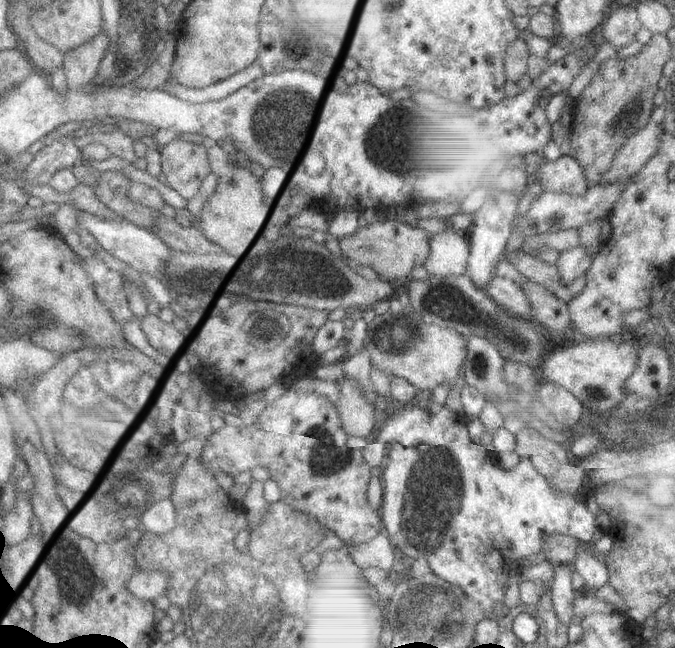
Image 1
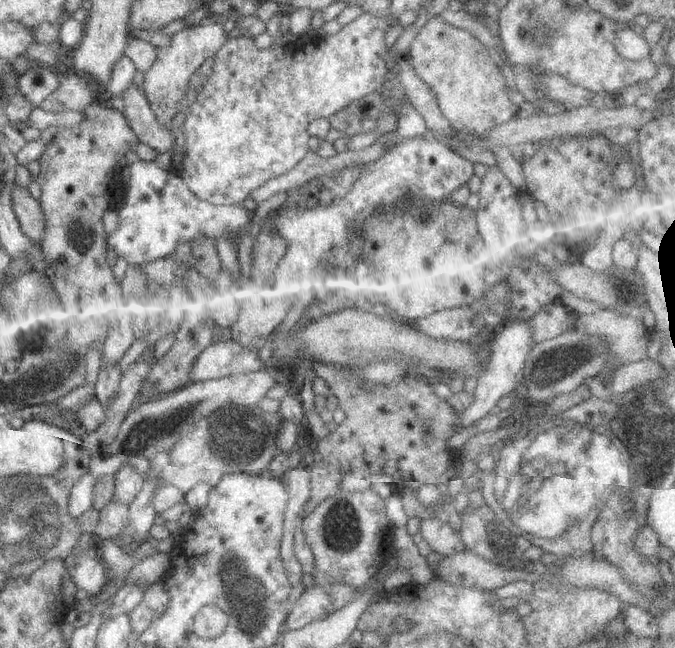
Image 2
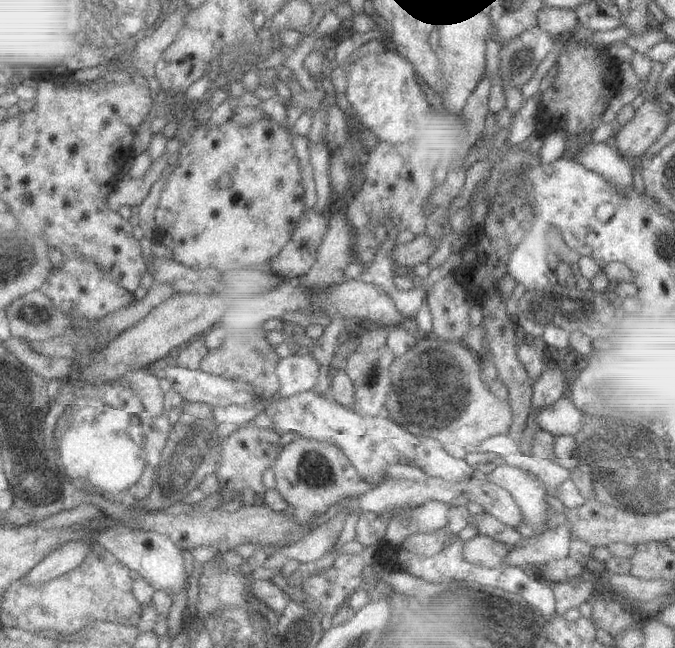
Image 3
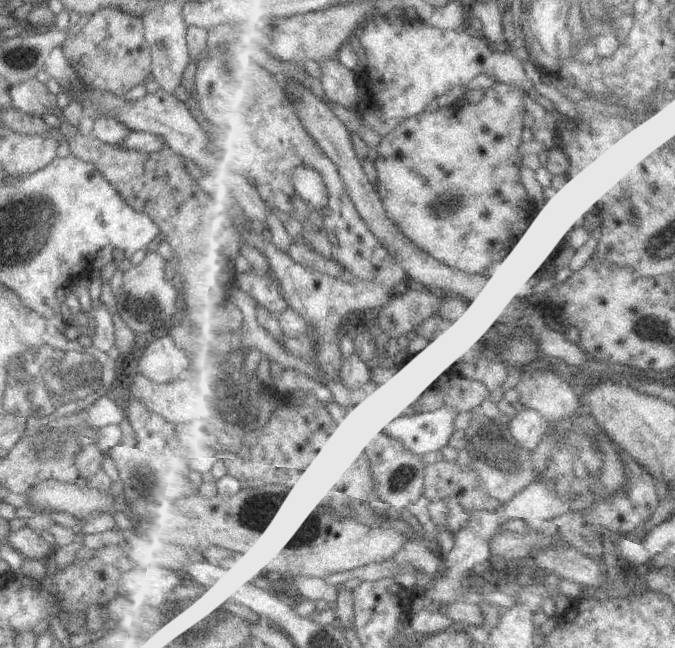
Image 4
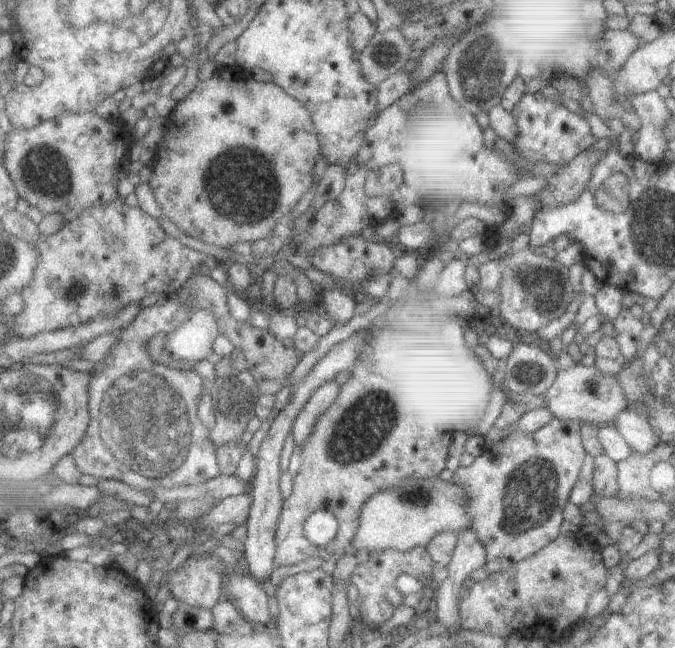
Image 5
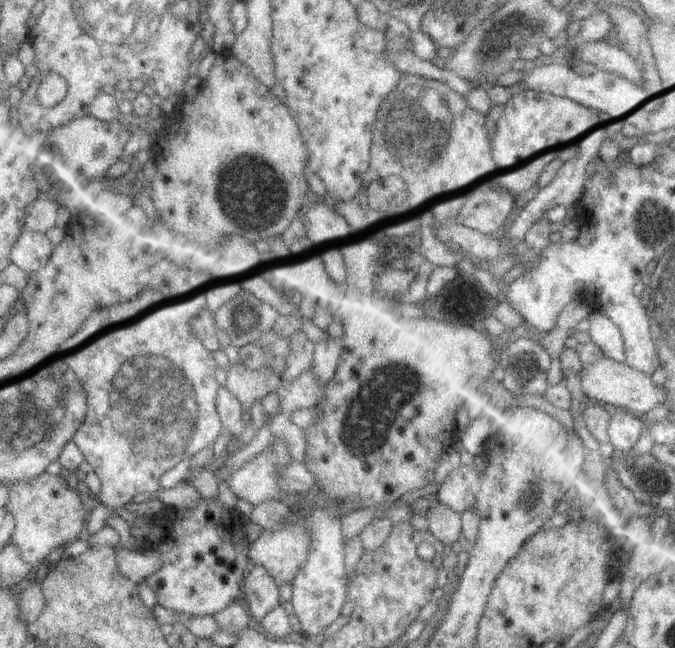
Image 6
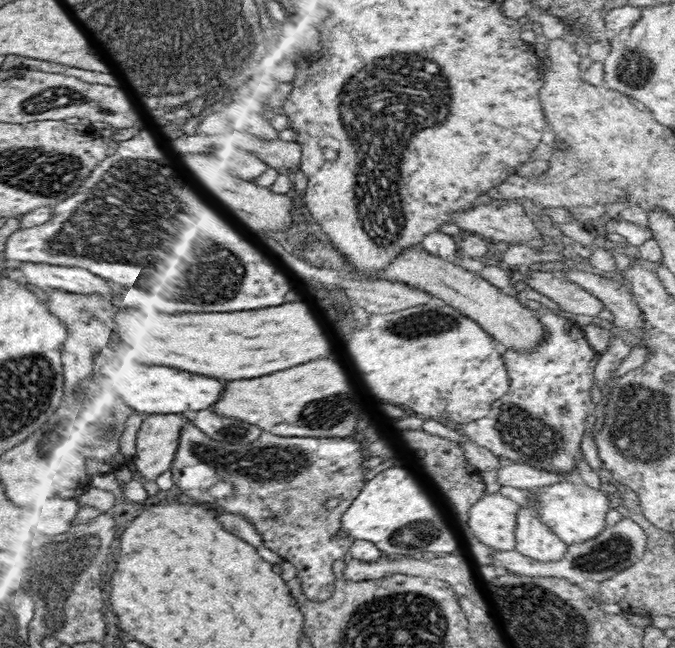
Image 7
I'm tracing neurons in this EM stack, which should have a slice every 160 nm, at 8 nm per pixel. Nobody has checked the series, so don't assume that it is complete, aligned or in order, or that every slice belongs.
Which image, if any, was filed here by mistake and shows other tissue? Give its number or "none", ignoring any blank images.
7

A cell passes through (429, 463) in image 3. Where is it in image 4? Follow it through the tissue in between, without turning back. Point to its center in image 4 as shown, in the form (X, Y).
(426, 433)

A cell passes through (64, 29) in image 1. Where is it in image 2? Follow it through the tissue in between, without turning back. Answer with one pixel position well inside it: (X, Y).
(536, 29)

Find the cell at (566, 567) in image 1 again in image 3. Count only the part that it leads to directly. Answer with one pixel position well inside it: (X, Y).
(530, 494)

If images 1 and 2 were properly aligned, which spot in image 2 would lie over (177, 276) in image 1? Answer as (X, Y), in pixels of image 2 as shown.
(514, 353)

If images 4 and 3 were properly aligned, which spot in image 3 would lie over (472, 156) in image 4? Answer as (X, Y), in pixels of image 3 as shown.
(214, 145)

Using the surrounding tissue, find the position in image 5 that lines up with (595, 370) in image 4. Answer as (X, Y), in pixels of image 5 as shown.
(121, 340)

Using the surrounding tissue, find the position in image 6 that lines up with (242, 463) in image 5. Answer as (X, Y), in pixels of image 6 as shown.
(243, 459)

